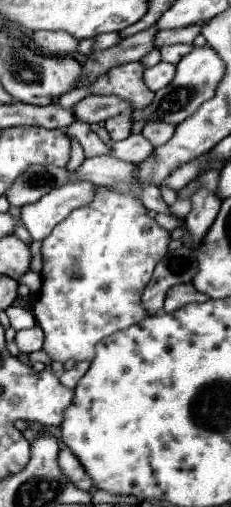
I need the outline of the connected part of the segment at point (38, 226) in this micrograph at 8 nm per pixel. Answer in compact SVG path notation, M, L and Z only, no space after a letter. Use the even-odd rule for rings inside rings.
M62 184L54 192L42 196L36 204L22 208L22 222L32 234L32 240L44 240L56 224L60 224L72 210L86 206L94 198L96 186L86 184Z

